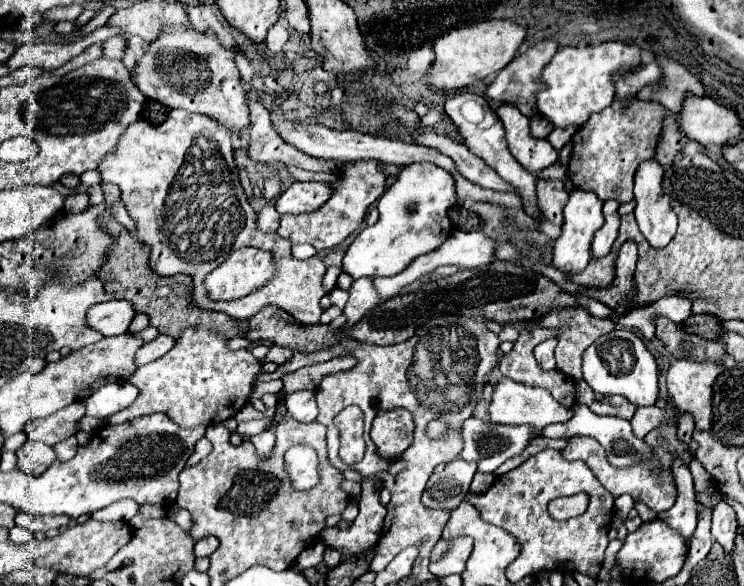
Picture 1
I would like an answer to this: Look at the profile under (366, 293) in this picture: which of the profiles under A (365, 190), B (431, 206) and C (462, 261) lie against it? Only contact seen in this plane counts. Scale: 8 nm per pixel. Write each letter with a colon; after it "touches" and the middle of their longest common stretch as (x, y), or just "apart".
A: apart
B: touches (364, 276)
C: touches (376, 290)

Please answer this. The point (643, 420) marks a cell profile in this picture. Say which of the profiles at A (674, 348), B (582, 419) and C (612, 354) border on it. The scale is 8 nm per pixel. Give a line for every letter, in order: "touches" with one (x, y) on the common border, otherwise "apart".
A: apart
B: touches (633, 432)
C: touches (646, 406)

